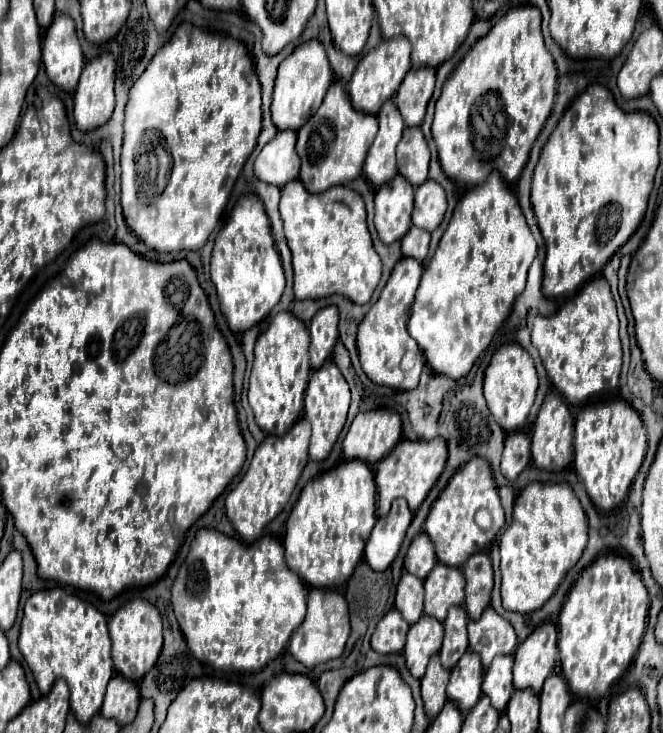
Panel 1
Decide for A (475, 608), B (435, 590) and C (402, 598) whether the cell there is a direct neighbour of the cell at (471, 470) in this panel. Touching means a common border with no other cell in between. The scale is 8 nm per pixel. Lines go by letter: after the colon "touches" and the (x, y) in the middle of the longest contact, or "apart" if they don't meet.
A: touches (472, 554)
B: touches (449, 565)
C: apart

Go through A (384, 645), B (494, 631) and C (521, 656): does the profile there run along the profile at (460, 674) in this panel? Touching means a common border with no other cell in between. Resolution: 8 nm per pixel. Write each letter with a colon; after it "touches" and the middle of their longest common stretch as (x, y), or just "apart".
A: apart
B: touches (479, 657)
C: apart

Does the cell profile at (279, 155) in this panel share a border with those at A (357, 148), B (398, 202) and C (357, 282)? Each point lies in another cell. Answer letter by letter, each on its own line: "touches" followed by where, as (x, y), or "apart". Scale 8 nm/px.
A: touches (297, 154)
B: apart
C: touches (289, 181)

